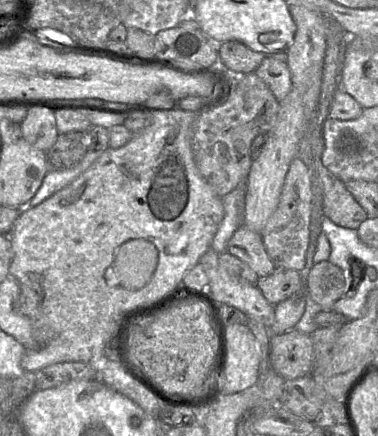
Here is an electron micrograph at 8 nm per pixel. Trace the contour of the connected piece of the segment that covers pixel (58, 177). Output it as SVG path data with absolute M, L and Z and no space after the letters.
M88 150L82 160L73 168L62 171L48 171L40 188L25 207L35 207L41 204L54 193L70 184L85 172L101 156L101 154L102 152L100 151Z

